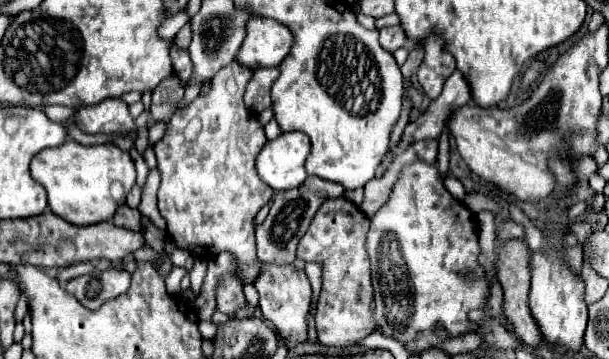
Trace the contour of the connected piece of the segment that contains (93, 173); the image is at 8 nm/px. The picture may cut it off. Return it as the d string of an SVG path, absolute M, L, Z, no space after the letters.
M74 140L58 148L46 148L32 160L32 176L48 192L48 206L54 214L66 218L70 224L90 226L98 222L112 220L120 202L136 184L134 160L128 152L112 144L82 146Z

